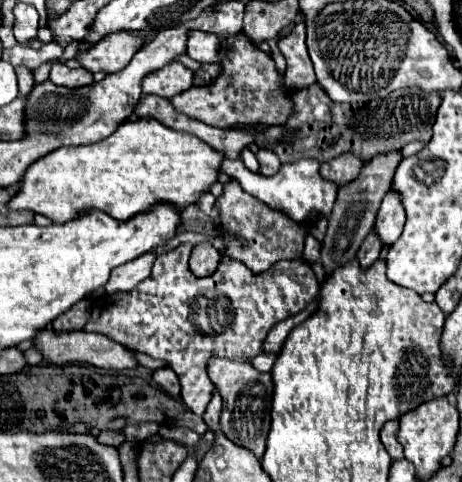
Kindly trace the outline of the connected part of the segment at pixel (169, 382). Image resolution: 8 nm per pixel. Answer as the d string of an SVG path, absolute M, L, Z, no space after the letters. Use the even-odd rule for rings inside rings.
M171 368L155 370L155 372L153 372L153 380L155 380L155 384L159 384L169 396L173 396L173 398L179 396L179 392L181 392L179 378L177 378L177 374L175 374Z

